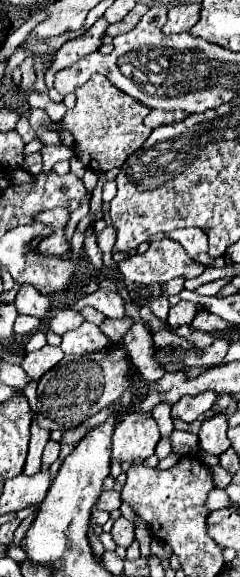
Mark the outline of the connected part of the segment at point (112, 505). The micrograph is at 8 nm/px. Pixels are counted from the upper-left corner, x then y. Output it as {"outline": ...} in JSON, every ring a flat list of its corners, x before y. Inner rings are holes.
{"outline":[[110,490,110,492,104,492,96,504,98,510,106,510,106,512,112,512,112,510,118,510,122,504,122,498,120,498,120,492,116,490]]}

